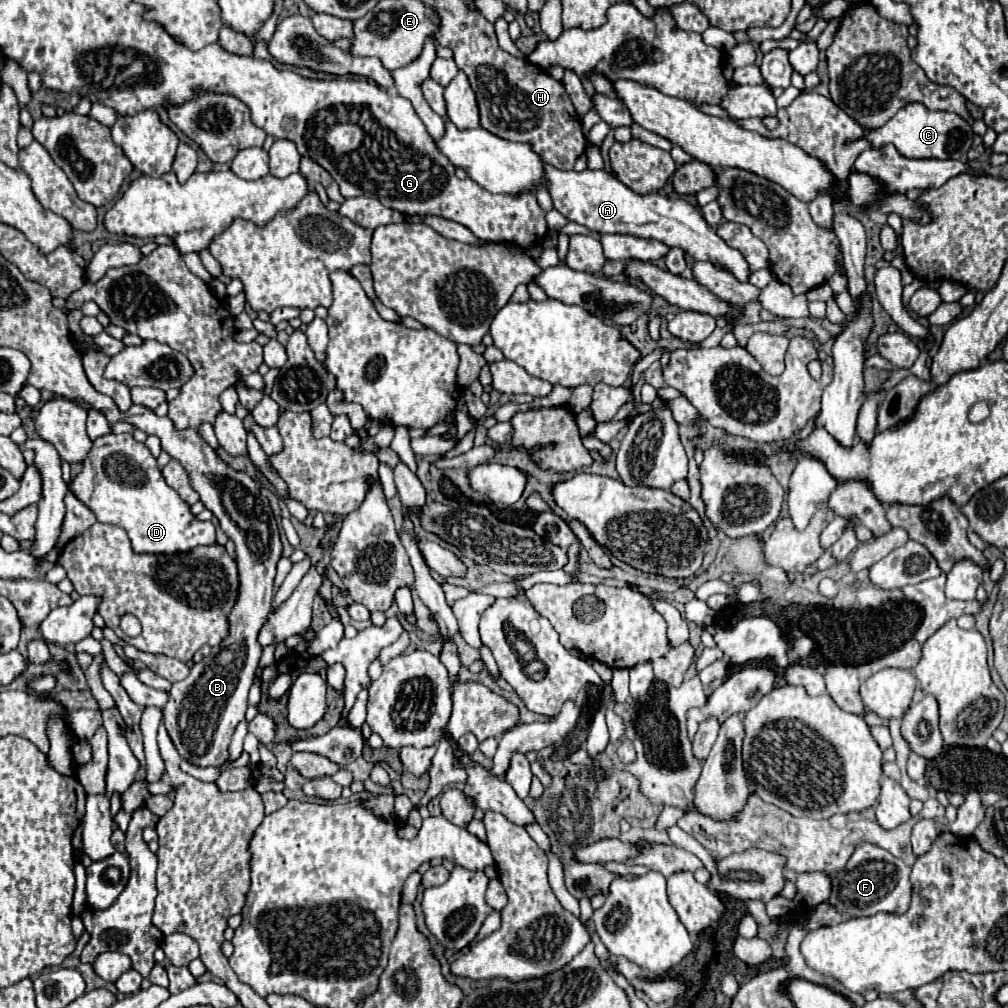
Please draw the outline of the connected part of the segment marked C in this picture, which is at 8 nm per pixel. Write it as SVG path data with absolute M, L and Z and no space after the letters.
M910 102L896 112L882 128L866 132L866 140L872 148L882 148L894 144L896 150L906 158L958 158L964 160L968 148L972 146L972 128L970 124L952 112L932 112L920 102Z

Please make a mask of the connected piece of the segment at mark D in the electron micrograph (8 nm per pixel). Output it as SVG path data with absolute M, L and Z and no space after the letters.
M132 434L98 436L70 490L96 514L98 522L124 528L134 552L178 554L192 552L196 546L216 544L214 524L200 522L190 512L190 506L166 484L156 466L156 458L144 444L136 442Z

